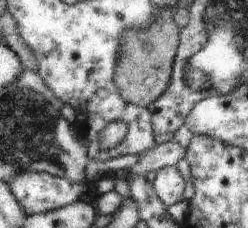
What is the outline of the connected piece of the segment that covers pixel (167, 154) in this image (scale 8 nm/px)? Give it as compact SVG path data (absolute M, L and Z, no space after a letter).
M174 139L156 144L154 149L140 155L140 161L130 167L129 172L146 175L149 171L157 172L166 166L176 166L185 157L185 151L185 147Z

